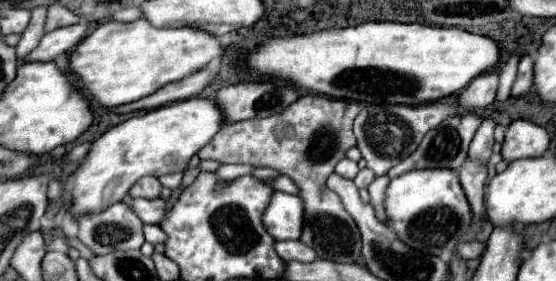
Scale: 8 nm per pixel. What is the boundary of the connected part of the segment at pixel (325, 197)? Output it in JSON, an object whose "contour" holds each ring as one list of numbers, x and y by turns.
{"contour":[[307,94,277,116,225,124,213,142,199,152,199,158,217,160,221,164,269,166,279,174,289,176,297,184,299,198,305,208,301,242,313,246,319,258,333,262,357,262,361,256,359,228,349,212,345,212,339,196,325,188,325,180,321,180,325,178,325,172,319,172,319,168,325,168,325,160,337,160,337,156,331,154,345,154,353,148,353,120,357,118,357,112,361,112,361,106,355,100]]}

